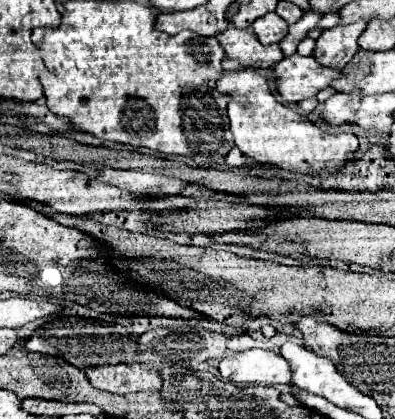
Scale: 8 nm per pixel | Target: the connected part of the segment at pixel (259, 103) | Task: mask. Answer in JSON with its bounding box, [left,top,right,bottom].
[217,69,359,173]

